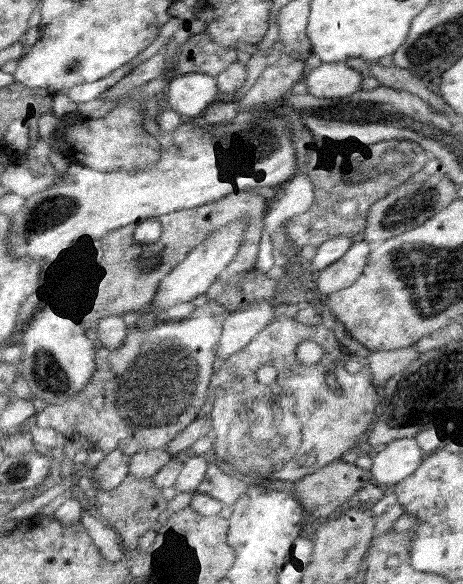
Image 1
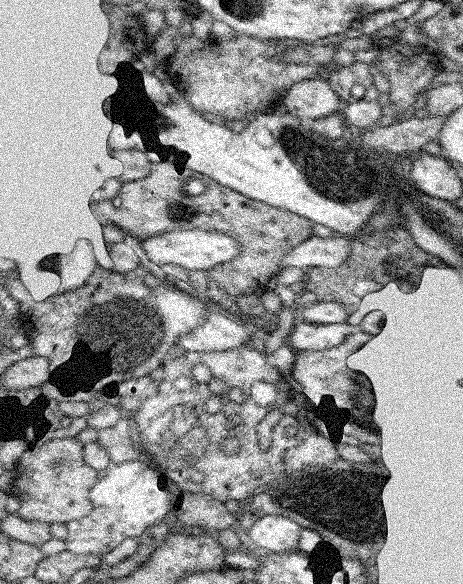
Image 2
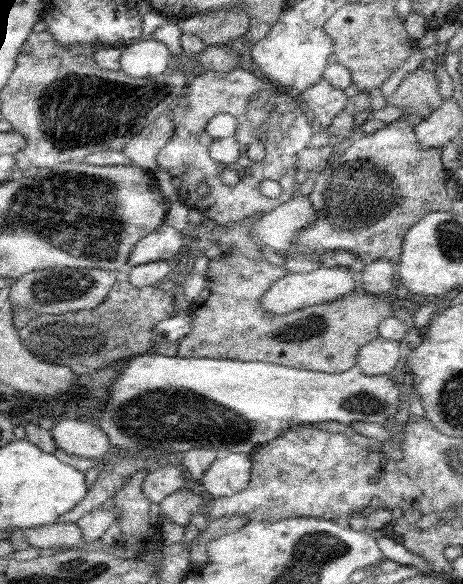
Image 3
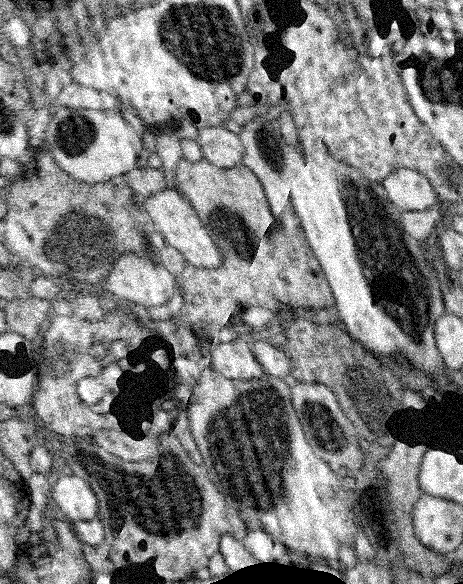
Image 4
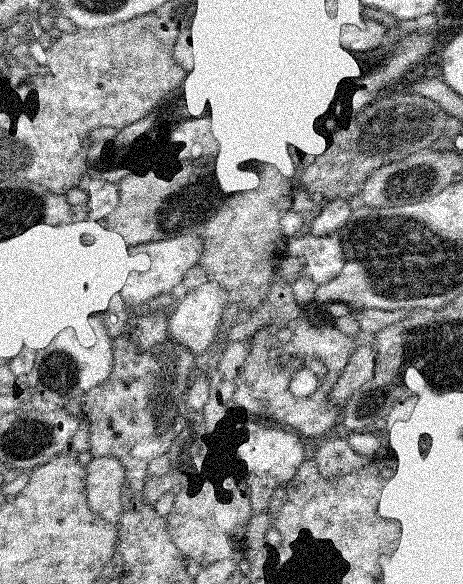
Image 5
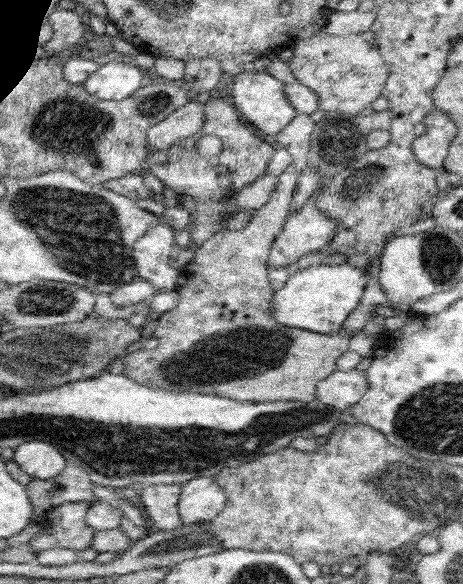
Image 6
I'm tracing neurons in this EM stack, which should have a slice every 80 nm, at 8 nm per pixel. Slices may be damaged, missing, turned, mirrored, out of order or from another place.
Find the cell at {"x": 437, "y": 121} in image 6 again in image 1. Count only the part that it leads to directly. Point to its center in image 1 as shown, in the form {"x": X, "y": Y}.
{"x": 111, "y": 473}

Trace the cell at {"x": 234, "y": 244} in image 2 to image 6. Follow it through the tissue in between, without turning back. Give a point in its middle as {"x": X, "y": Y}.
{"x": 318, "y": 299}

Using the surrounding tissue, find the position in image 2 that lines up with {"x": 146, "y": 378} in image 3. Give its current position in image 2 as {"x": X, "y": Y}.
{"x": 359, "y": 215}

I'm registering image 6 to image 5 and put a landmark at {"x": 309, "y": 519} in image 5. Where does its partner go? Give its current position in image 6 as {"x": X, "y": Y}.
{"x": 249, "y": 15}

